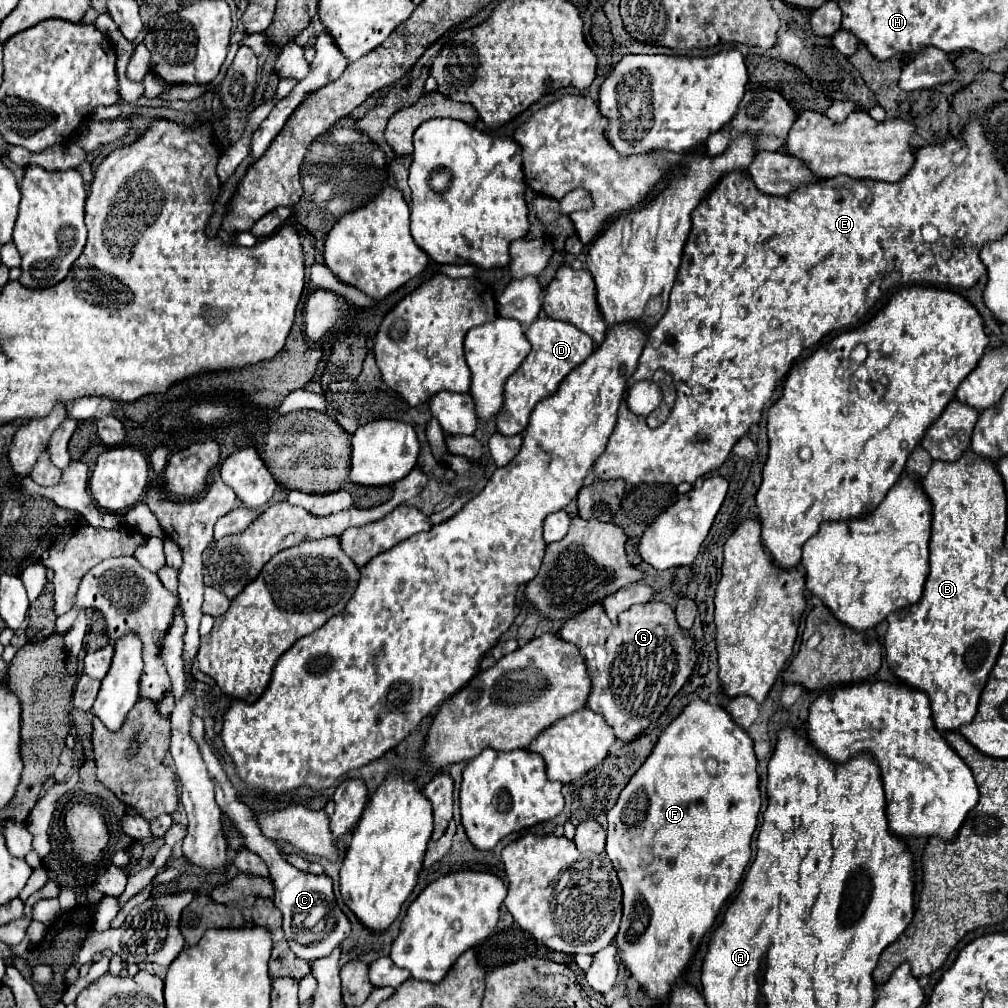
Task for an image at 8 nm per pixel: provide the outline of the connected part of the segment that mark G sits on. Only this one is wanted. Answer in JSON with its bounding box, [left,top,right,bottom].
[559,603,697,741]

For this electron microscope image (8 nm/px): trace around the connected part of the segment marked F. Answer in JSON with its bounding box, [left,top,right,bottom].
[607,701,761,1001]

